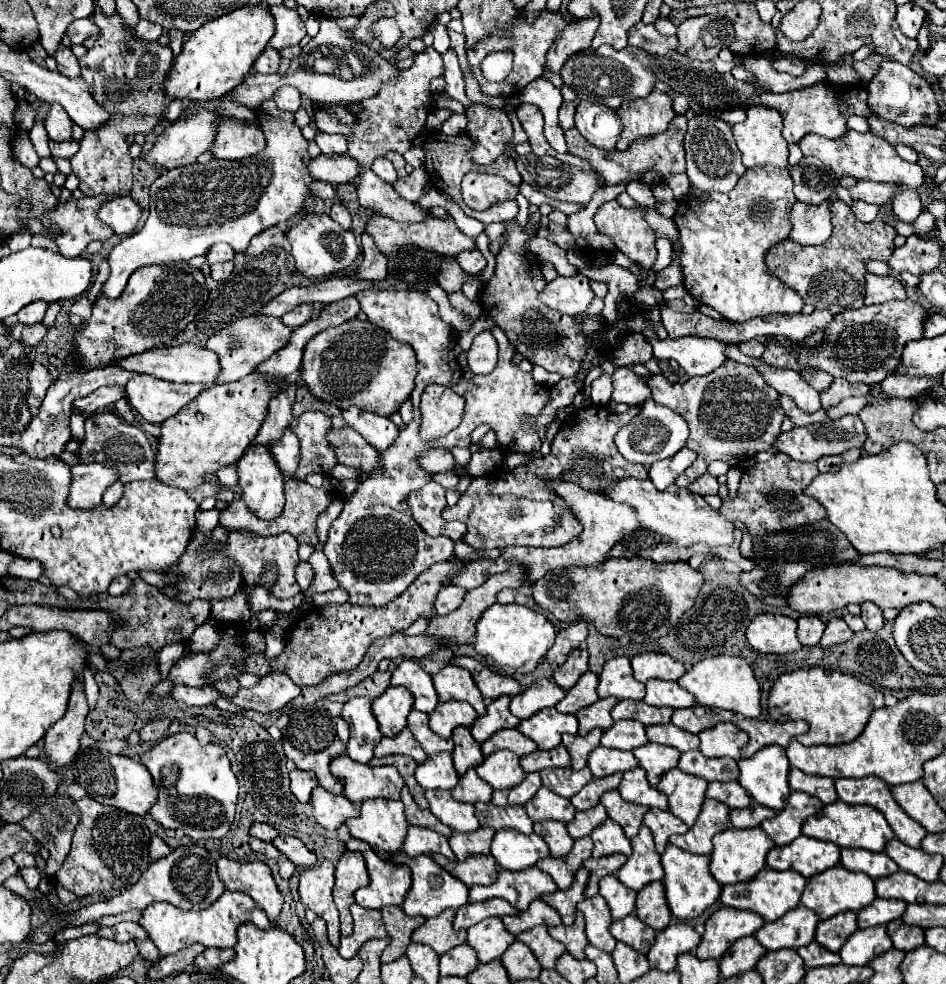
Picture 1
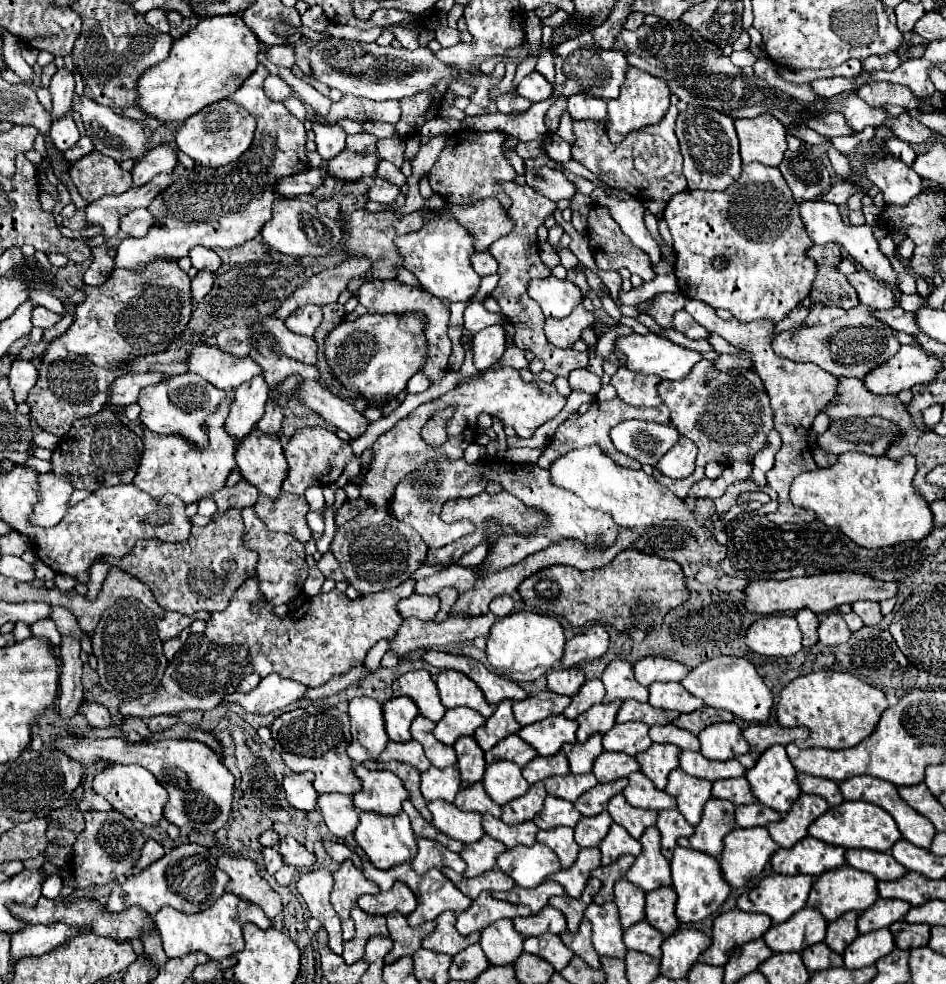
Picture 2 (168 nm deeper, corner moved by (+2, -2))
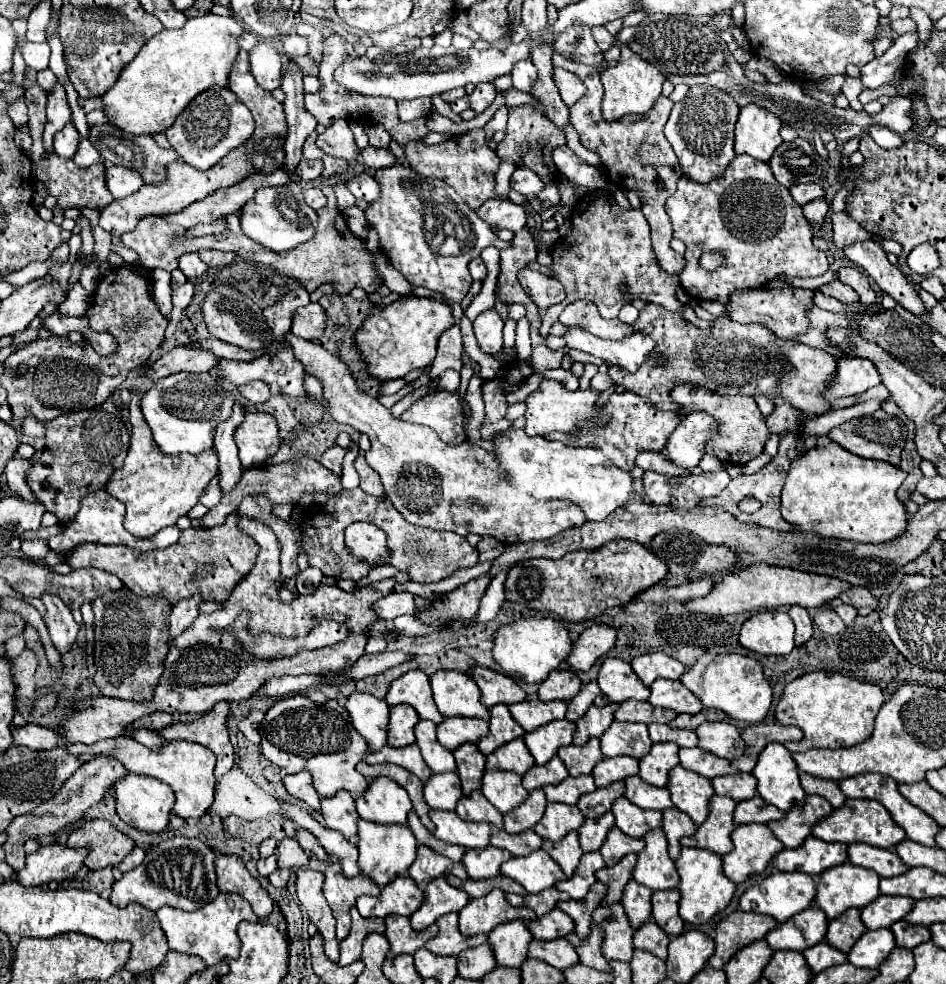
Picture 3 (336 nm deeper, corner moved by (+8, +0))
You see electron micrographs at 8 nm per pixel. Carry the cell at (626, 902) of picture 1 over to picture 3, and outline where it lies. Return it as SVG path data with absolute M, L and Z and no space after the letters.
M630 880L624 888L624 894L622 894L622 900L620 904L624 906L626 910L626 916L630 920L630 926L636 930L640 924L648 922L650 920L650 914L652 914L652 904L650 904L650 896L652 896L652 890Z

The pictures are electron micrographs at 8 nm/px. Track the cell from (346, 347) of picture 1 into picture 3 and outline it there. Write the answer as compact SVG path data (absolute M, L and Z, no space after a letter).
M406 296L382 308L380 314L370 314L356 330L354 346L366 364L366 372L380 382L388 382L430 366L436 358L438 336L452 324L454 318L448 304L434 298Z

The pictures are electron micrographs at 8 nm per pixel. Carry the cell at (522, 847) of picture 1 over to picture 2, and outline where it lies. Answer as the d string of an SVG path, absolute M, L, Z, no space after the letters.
M544 844L516 846L498 856L498 868L516 880L522 888L540 886L550 874L560 872L558 856Z

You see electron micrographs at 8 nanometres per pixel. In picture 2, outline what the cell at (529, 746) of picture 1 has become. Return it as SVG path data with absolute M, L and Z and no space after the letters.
M512 734L502 742L498 742L492 750L488 750L486 758L488 758L488 764L496 760L510 760L520 768L524 768L530 760L536 758L536 750L530 744L526 744L518 734Z

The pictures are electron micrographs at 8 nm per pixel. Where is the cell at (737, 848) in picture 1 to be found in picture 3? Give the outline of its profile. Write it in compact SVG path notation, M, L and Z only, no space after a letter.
M766 824L736 826L736 830L732 832L732 842L734 850L722 858L722 866L724 874L734 884L744 882L752 874L764 872L774 854L784 848Z

